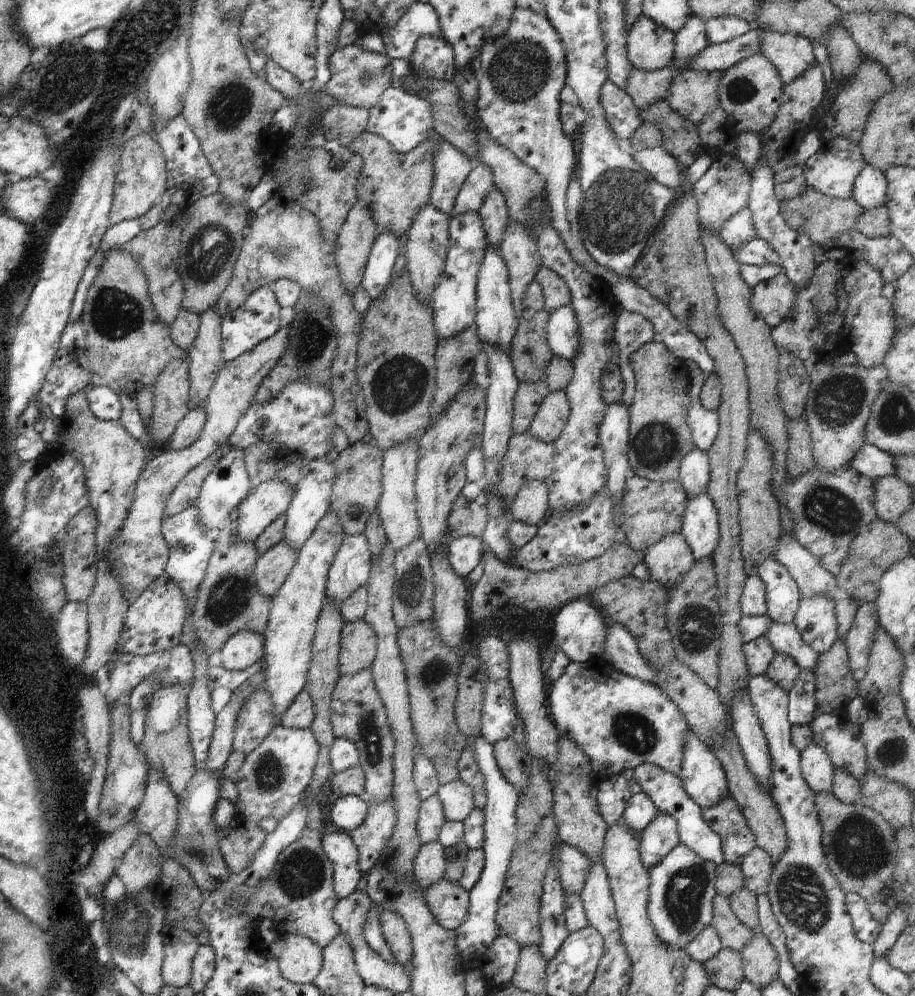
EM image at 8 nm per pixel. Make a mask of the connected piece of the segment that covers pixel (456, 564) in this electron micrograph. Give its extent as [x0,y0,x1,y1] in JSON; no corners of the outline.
[447,536,483,579]

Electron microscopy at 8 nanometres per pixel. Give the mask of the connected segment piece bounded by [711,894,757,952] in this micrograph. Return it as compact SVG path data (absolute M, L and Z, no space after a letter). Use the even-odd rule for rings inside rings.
M718 894L713 898L711 925L720 937L721 946L736 952L740 952L757 931L740 922L740 919L732 912L729 897Z

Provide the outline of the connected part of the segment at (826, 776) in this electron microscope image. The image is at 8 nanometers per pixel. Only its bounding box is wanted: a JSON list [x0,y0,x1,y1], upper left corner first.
[800,744,836,794]

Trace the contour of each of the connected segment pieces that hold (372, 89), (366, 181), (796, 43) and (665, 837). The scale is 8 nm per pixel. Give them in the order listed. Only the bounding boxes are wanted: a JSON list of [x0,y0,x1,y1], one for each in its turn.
[[323,43,396,109],[350,131,439,238],[760,32,816,84],[640,811,679,870]]

